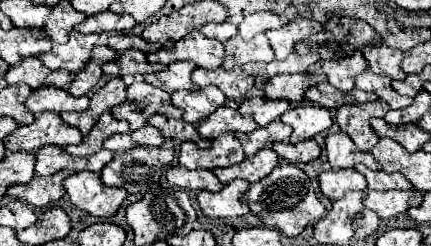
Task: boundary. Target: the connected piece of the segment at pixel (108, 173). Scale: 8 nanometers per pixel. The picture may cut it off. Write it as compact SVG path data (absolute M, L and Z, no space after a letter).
M134 147L116 153L114 159L102 169L104 185L122 187L128 193L146 193L160 181L162 169L174 159L172 147Z

